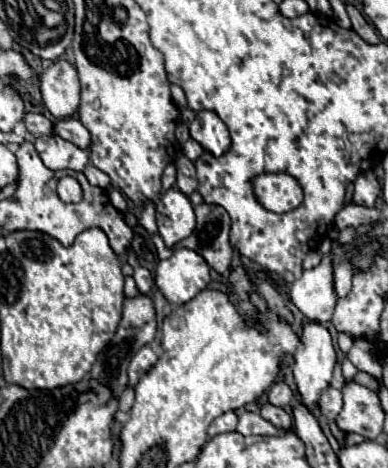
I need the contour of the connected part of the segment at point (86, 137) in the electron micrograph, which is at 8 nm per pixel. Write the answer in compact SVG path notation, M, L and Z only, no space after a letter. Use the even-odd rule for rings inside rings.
M64 118L64 120L54 120L52 124L52 134L76 144L78 148L86 148L90 146L90 134L88 130L82 126L80 120L76 118Z

